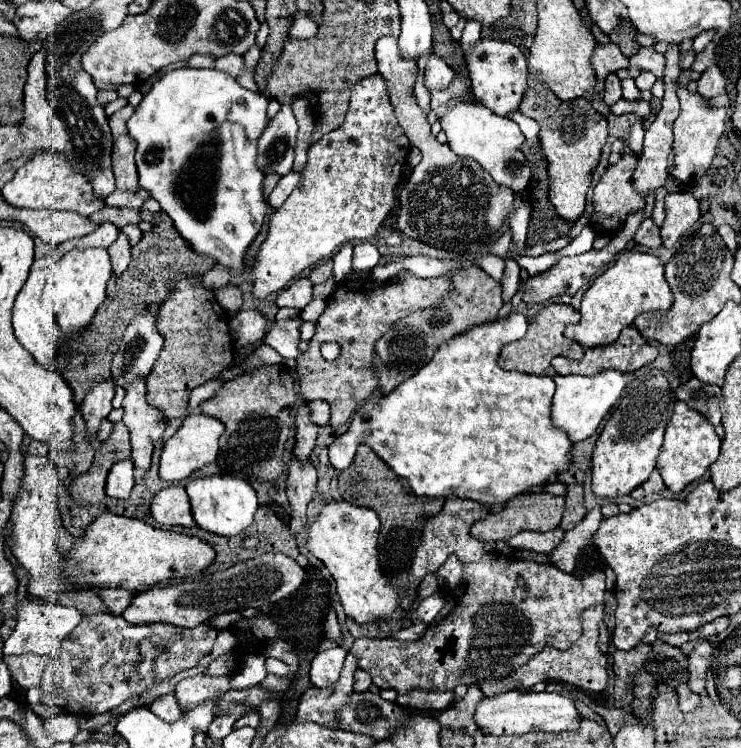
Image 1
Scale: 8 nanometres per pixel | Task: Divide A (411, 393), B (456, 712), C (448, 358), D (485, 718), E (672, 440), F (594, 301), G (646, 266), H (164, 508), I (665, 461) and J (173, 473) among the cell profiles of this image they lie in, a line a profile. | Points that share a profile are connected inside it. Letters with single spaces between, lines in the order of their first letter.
A C
B
D
E I
F G
H
J

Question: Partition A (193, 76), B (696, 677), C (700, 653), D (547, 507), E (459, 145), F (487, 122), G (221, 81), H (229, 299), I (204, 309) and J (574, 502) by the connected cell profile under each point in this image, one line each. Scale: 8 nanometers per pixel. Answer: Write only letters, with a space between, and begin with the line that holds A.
A G
B C
D
E F
H
I
J

